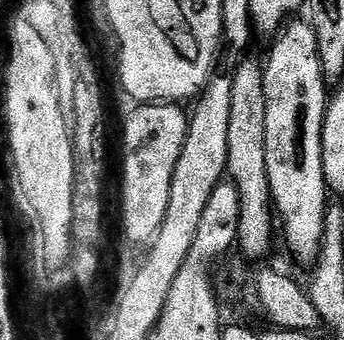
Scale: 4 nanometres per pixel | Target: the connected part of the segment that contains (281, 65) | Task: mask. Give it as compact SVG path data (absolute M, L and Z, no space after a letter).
M295 20L293 23L287 24L285 28L277 34L274 46L270 49L270 54L264 57L264 100L267 104L267 111L265 112L265 162L267 164L268 183L271 187L271 199L273 201L273 208L276 210L277 220L282 220L282 231L280 233L286 236L286 245L290 248L290 253L302 265L307 267L313 266L321 255L322 242L325 239L325 219L327 213L327 202L322 202L325 197L328 197L328 190L326 188L326 180L324 179L324 159L322 158L322 128L324 127L324 119L326 118L326 106L328 104L328 82L322 75L322 68L320 67L320 55L316 47L316 35L314 34L313 25L307 23L305 20Z

